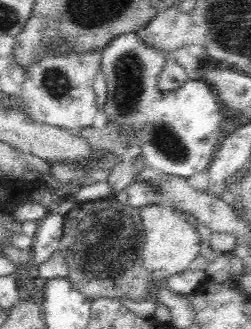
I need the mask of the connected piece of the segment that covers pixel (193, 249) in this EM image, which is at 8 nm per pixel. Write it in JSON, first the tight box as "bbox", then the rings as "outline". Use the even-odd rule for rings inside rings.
{"bbox":[139,203,200,285],"outline":[[[156,203],[144,206],[139,211],[144,229],[143,267],[152,281],[160,285],[172,274],[189,268],[190,262],[200,255],[200,235],[194,221],[174,207],[165,208]]]}

